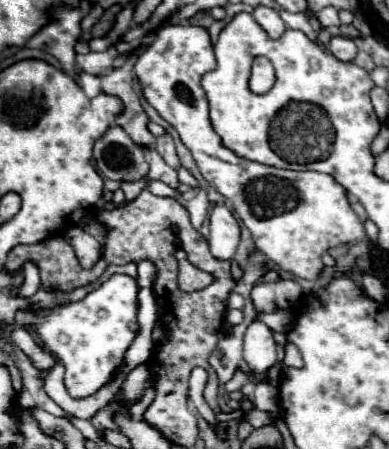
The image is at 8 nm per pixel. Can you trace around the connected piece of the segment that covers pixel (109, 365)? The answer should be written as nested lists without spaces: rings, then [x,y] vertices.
[[[114,274],[98,290],[94,290],[76,304],[68,304],[64,308],[40,312],[40,314],[20,310],[16,314],[16,326],[26,326],[26,324],[34,326],[34,330],[40,334],[44,344],[66,366],[64,382],[70,396],[84,398],[94,394],[100,386],[106,384],[108,376],[114,372],[114,368],[120,366],[126,348],[136,336],[138,330],[136,292],[138,292],[136,278]]]

